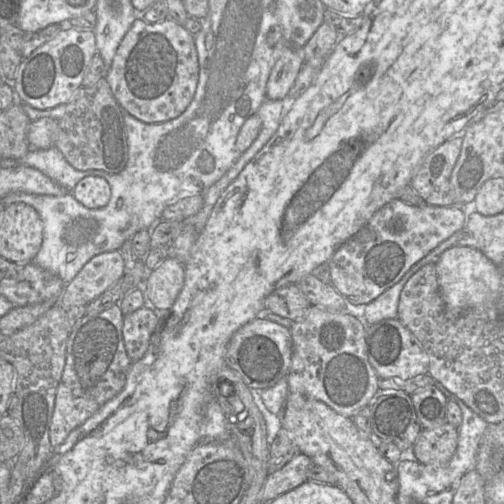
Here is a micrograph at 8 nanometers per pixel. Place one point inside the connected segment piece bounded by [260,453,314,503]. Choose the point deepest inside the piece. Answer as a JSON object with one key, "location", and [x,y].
{"location":[294,473]}

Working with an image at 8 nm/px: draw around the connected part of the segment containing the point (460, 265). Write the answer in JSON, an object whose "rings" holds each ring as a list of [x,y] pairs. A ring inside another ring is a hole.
{"rings":[[[453,246],[438,257],[435,265],[440,294],[449,309],[466,311],[473,308],[489,308],[499,302],[499,267],[481,251],[467,246]]]}

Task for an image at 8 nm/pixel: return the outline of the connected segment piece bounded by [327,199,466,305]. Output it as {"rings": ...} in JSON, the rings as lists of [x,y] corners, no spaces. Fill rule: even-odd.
{"rings":[[[393,199],[378,209],[358,232],[336,249],[327,262],[330,267],[331,284],[347,303],[366,305],[397,283],[415,263],[441,242],[463,230],[465,223],[466,215],[458,205],[410,205],[400,199]]]}

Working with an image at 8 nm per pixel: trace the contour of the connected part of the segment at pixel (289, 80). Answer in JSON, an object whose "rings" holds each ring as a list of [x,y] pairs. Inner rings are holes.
{"rings":[[[293,45],[285,47],[270,72],[266,85],[266,98],[283,100],[289,94],[305,62],[301,49]]]}

